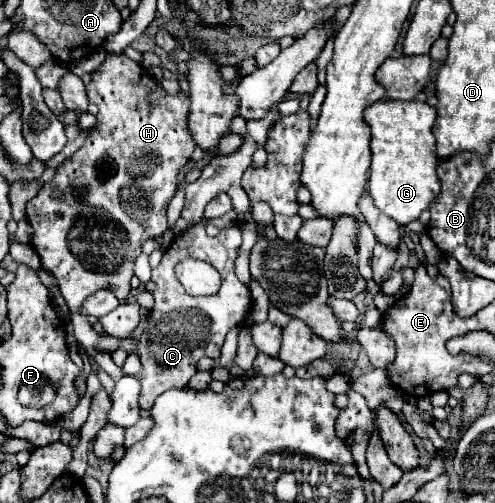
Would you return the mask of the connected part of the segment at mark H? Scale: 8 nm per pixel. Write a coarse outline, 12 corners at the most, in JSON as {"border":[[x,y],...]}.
{"border":[[123,56],[91,76],[97,130],[27,202],[31,246],[81,306],[131,294],[195,142],[189,98]]}

